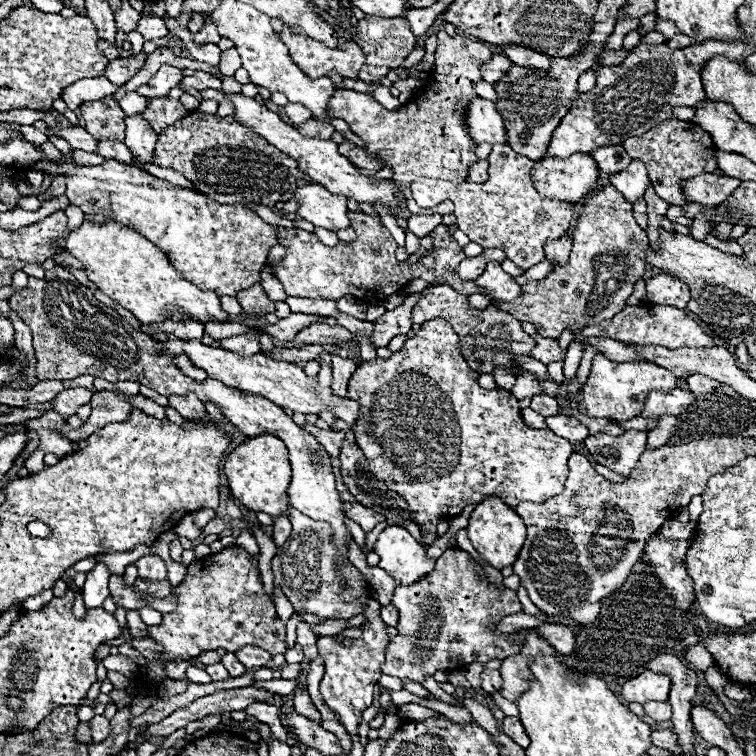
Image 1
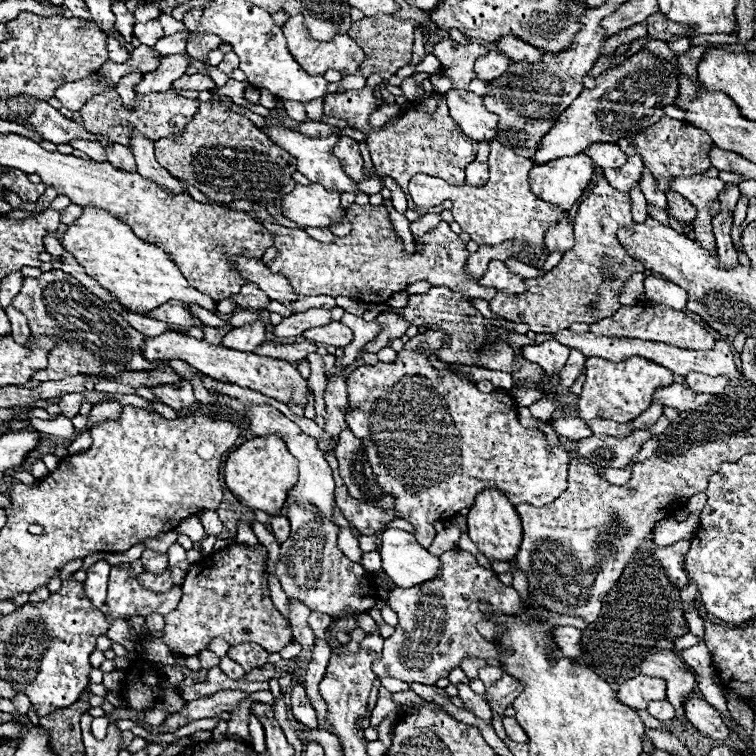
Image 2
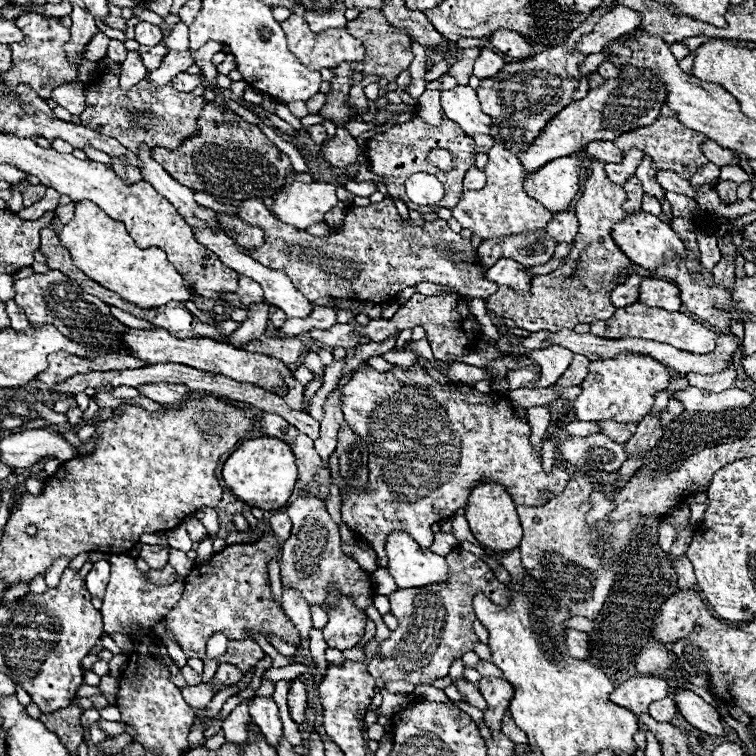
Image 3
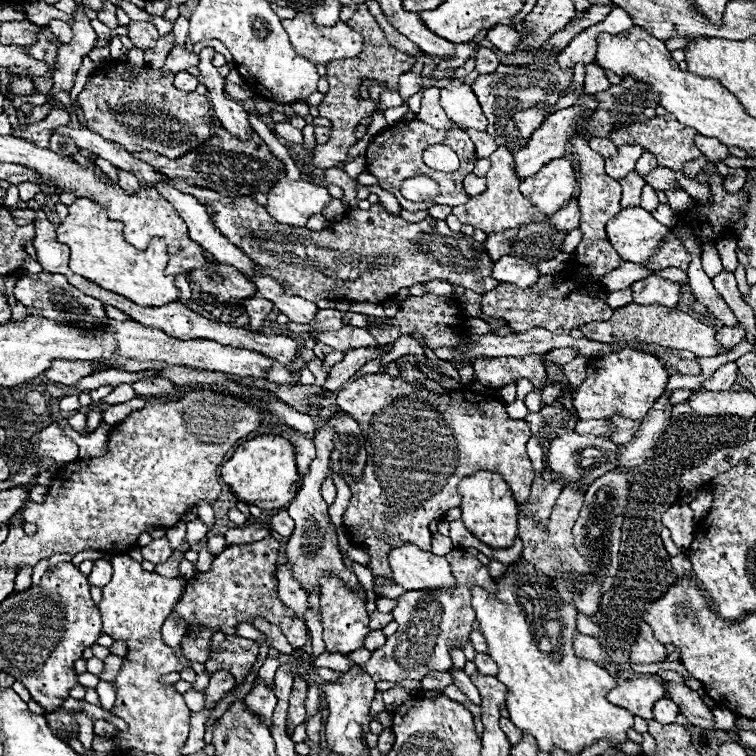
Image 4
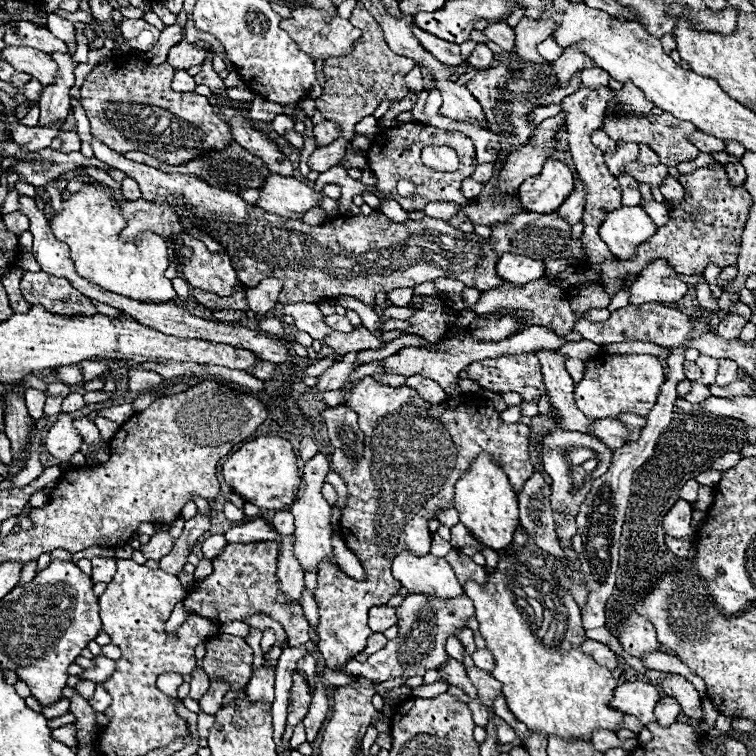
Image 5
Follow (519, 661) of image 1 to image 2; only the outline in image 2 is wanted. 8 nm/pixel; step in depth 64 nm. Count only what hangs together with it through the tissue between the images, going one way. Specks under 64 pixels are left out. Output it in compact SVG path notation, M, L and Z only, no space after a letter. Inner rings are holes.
M506 672L502 674L502 678L492 686L486 688L486 700L492 708L492 714L496 716L504 716L504 710L514 702L514 698L522 692L522 684L518 680L514 680L512 676L508 676Z

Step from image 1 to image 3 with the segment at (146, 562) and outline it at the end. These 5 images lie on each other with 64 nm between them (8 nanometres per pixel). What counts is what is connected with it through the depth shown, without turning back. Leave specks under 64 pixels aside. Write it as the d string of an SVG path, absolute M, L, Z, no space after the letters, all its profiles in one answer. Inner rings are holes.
M142 546L142 552L140 552L140 558L146 560L154 570L156 568L164 568L168 564L168 552L170 548L164 548L164 546Z

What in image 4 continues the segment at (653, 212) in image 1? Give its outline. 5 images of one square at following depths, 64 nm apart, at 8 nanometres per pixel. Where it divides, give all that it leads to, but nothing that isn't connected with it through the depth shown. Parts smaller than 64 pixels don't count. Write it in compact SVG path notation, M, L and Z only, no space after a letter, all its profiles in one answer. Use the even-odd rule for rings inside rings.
M644 150L644 154L642 154L640 160L636 162L636 172L638 172L638 174L648 174L648 172L652 172L656 166L658 166L658 164L656 164L656 158L654 158L648 150Z

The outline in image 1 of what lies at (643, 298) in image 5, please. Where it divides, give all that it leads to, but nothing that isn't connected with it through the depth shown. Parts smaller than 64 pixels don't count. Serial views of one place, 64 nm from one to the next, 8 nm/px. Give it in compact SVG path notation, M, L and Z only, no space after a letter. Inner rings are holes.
M658 274L654 278L648 278L646 292L652 304L674 306L680 310L684 310L690 300L690 290L680 280L672 278L670 274Z

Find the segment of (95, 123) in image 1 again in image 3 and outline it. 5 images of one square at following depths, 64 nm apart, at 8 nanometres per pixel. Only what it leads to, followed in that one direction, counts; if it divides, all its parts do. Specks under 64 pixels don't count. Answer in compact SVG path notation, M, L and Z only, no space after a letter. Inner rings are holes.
M110 72L100 74L100 82L90 84L85 96L86 106L80 114L82 126L120 140L120 144L132 152L140 152L140 144L148 144L150 148L168 148L170 152L172 148L184 144L188 136L198 134L196 120L200 118L206 102L204 96L196 96L192 92L176 92L172 84L166 84L164 88L152 88L152 84L148 84L148 76L124 92L120 88L118 76Z

